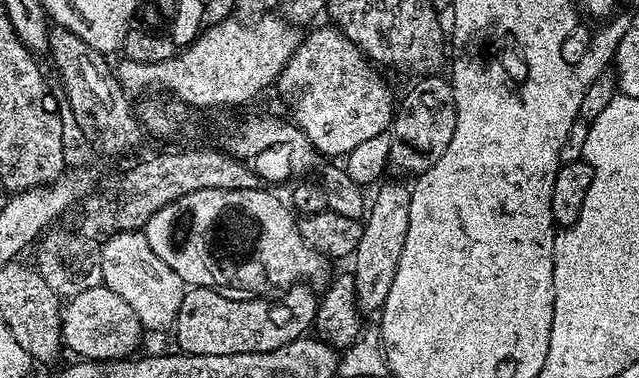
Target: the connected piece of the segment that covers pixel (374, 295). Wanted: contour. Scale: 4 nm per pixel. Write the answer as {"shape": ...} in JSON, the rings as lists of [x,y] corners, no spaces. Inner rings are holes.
{"shape":[[[396,180],[383,184],[375,189],[376,197],[373,200],[371,197],[367,205],[362,220],[362,239],[350,260],[354,290],[358,290],[358,306],[364,314],[379,313],[384,307],[386,294],[390,294],[390,285],[394,282],[394,274],[398,274],[398,258],[402,258],[402,246],[406,246],[406,230],[410,230],[411,187],[407,183],[399,184]]]}

